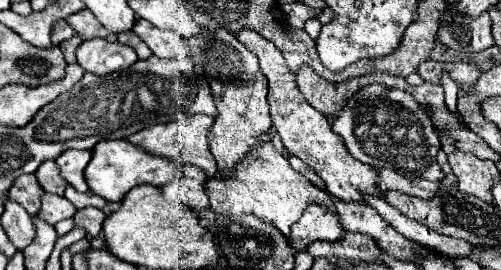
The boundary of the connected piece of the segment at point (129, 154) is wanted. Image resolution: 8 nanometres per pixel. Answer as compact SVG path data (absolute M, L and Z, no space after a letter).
M126 139L116 141L102 141L92 149L92 159L86 167L84 179L88 181L88 187L92 193L100 195L106 201L122 201L122 197L136 185L154 185L162 187L170 183L178 175L180 167L174 165L168 159L154 157L148 153L142 153L142 149L134 149L132 143Z

